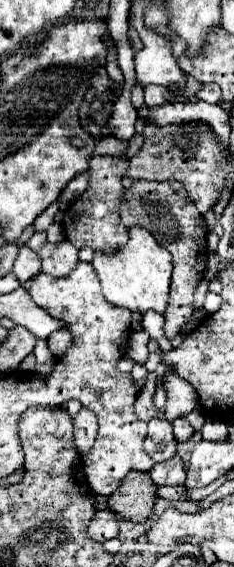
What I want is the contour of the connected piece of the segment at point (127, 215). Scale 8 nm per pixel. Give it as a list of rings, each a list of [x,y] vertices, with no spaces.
[[[134,181],[130,189],[124,191],[122,203],[120,203],[120,217],[126,227],[138,225],[148,229],[158,245],[168,249],[174,257],[174,273],[172,273],[172,285],[170,285],[170,303],[164,311],[166,317],[166,337],[172,339],[180,329],[190,321],[194,313],[194,293],[200,285],[200,279],[206,271],[208,261],[208,249],[206,249],[206,235],[208,229],[204,227],[202,215],[196,211],[196,205],[186,197],[184,187],[178,181]]]

